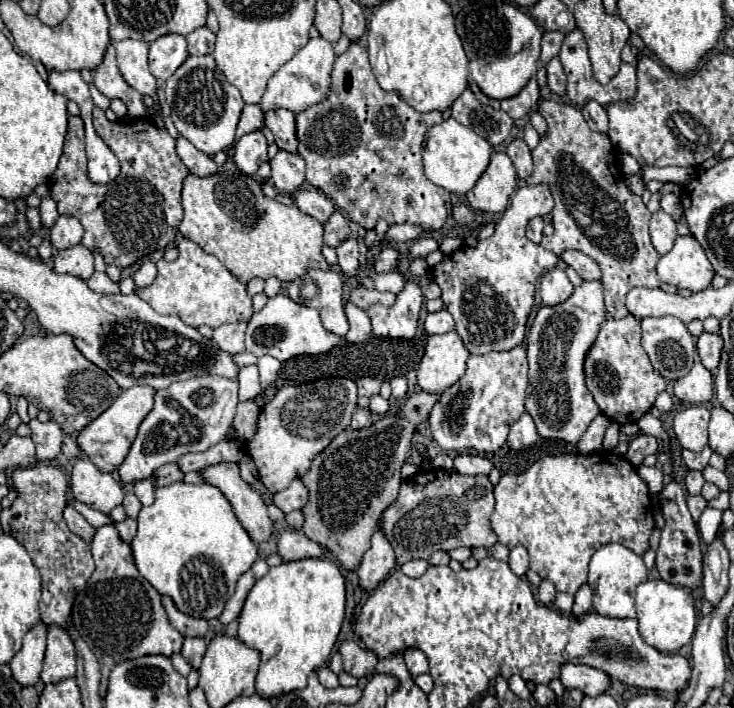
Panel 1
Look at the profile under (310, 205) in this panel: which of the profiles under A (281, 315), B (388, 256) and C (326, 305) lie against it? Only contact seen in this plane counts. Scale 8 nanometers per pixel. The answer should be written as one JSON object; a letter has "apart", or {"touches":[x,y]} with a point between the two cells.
{"A":"apart","B":"apart","C":"apart"}

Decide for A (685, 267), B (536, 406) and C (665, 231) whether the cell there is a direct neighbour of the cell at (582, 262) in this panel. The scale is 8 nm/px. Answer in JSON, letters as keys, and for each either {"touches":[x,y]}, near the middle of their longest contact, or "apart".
{"A":"apart","B":{"touches":[591,280]},"C":"apart"}

